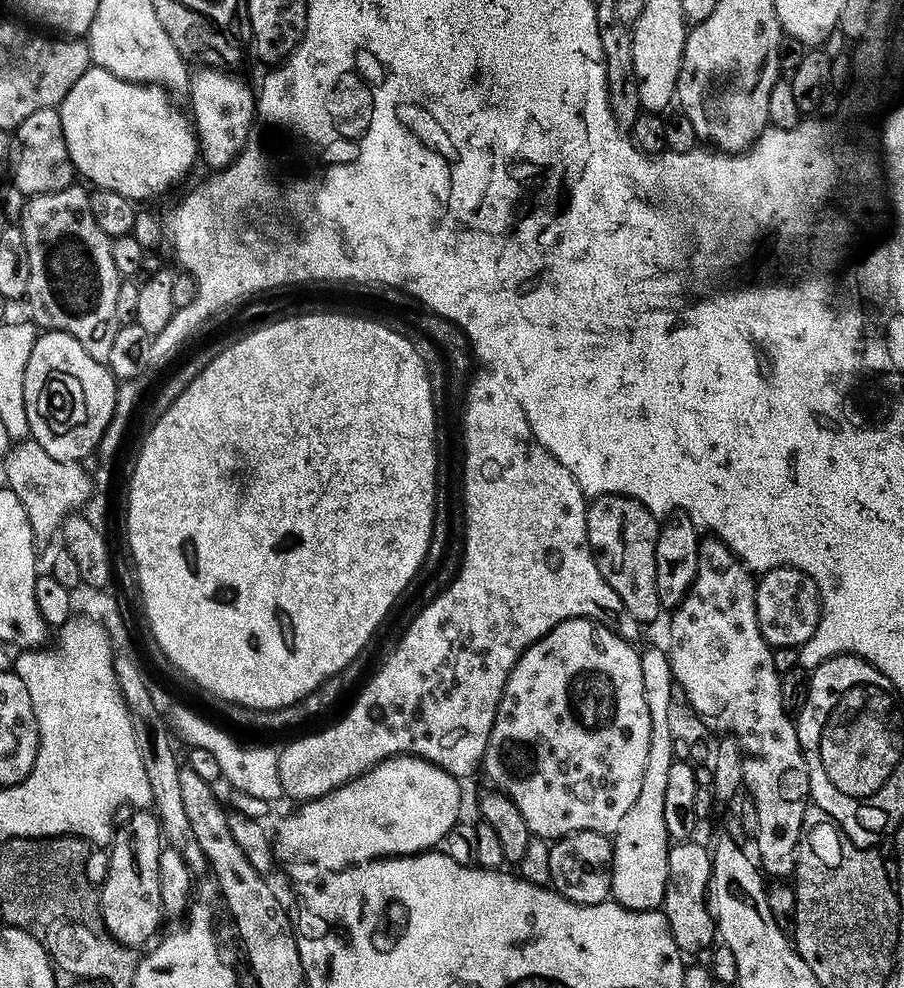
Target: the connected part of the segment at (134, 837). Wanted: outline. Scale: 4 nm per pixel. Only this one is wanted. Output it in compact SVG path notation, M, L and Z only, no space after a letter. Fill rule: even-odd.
M136 810L131 814L132 821L124 825L121 823L115 833L110 845L112 857L108 860L108 877L104 880L104 888L102 884L99 889L101 916L107 935L125 946L137 946L150 939L162 921L158 882L162 847L160 822L152 810Z

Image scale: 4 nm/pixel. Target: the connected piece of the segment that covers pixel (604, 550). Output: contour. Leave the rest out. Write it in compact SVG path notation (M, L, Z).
M598 496L588 504L588 541L602 578L618 594L635 620L647 622L662 615L658 582L654 582L654 546L661 521L646 506L629 496Z

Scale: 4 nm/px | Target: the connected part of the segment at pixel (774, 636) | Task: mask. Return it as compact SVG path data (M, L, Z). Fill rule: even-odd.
M770 568L755 581L756 614L762 638L773 649L799 649L814 634L820 621L820 591L802 570Z

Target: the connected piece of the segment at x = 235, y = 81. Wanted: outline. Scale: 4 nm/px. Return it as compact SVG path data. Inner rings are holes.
M200 66L191 73L190 83L186 89L186 97L192 103L190 111L195 130L197 132L199 157L209 164L209 169L219 170L228 168L238 158L240 151L246 146L256 122L257 93L240 76L235 76L235 71L211 66Z

